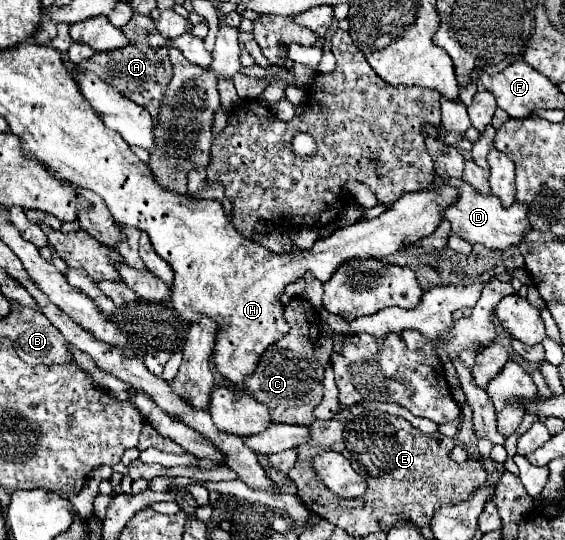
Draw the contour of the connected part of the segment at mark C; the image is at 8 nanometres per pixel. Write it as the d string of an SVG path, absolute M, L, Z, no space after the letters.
M292 300L284 312L290 332L274 342L260 358L258 368L252 376L246 378L248 394L266 404L270 408L272 422L276 424L300 424L310 426L314 418L314 408L322 402L322 380L324 380L324 366L314 356L314 344L320 338L320 320L318 312L308 306L306 300Z

